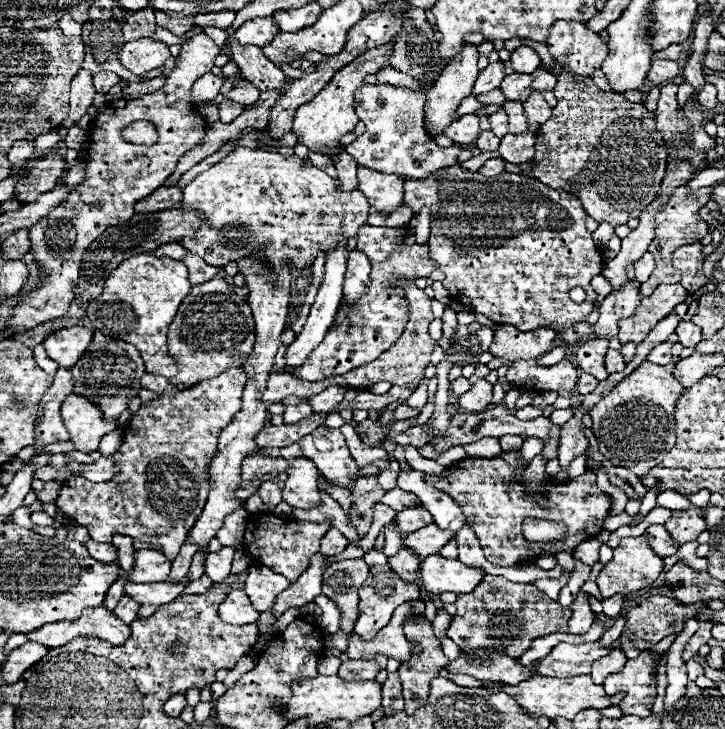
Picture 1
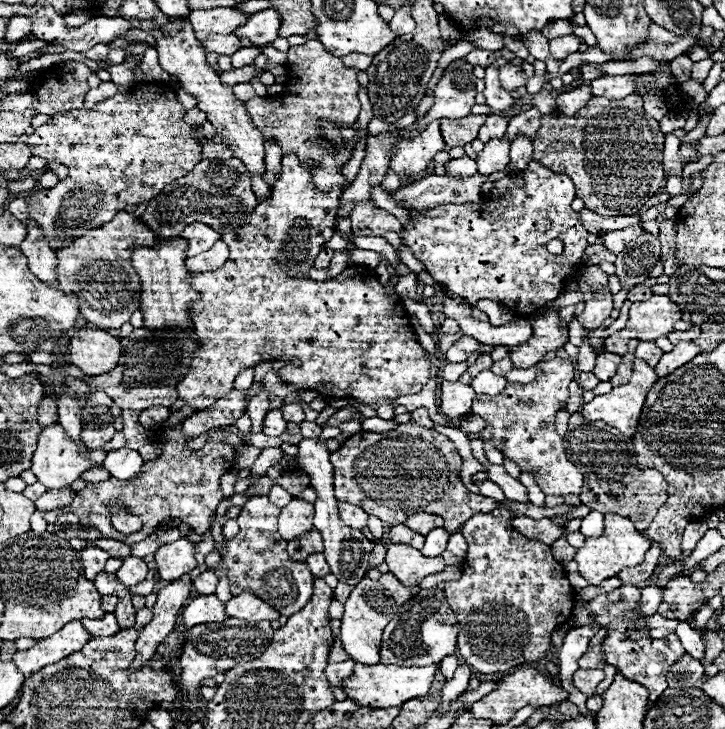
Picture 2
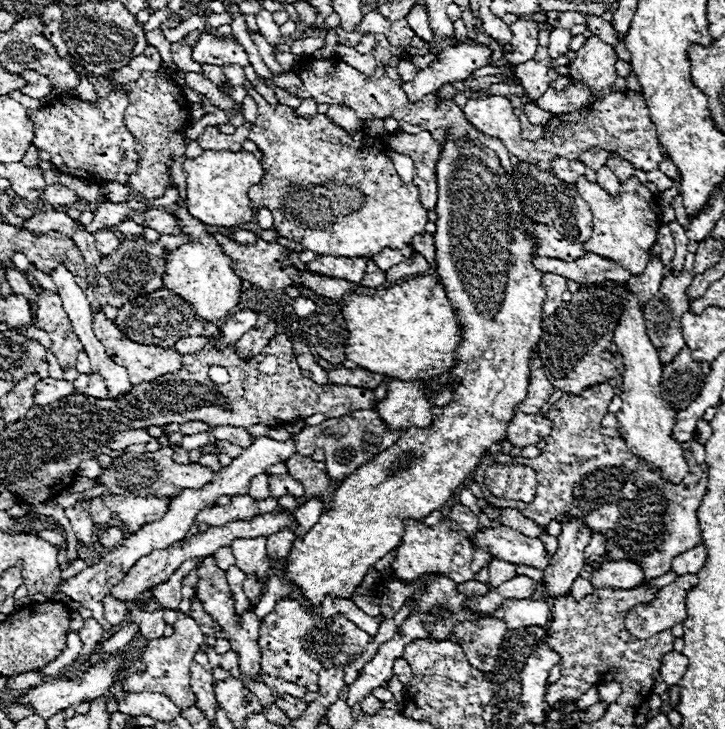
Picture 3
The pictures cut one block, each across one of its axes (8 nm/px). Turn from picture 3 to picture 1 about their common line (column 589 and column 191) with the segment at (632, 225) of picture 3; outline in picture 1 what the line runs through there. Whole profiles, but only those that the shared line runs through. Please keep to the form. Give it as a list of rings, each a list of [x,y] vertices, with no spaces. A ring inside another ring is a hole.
[[[238,146],[224,160],[212,168],[200,172],[184,188],[184,204],[200,210],[204,214],[204,224],[192,240],[180,240],[184,248],[198,254],[212,266],[224,266],[228,262],[238,262],[242,256],[256,254],[268,260],[268,264],[278,266],[282,260],[288,260],[290,266],[304,270],[312,266],[318,250],[328,250],[338,242],[338,228],[344,226],[346,238],[352,238],[362,224],[368,220],[368,200],[360,190],[340,192],[338,180],[330,178],[326,172],[312,166],[312,162],[302,162],[298,156],[284,158],[276,152],[264,152],[254,148]]]

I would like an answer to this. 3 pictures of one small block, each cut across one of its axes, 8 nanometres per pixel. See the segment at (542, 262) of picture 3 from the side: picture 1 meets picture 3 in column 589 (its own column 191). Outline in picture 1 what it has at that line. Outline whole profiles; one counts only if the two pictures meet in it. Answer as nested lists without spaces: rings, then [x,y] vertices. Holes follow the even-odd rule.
[[[186,254],[182,262],[188,266],[190,282],[192,282],[192,284],[204,284],[204,282],[212,280],[212,278],[220,272],[220,268],[206,264],[206,262],[204,262],[200,256],[196,256],[196,254]]]

